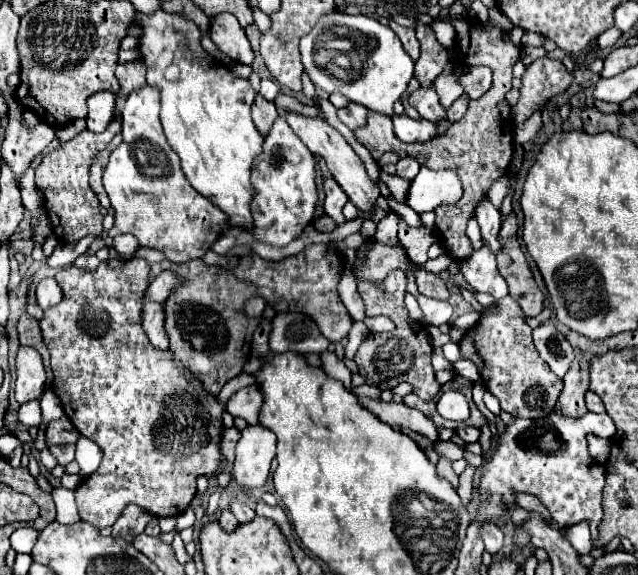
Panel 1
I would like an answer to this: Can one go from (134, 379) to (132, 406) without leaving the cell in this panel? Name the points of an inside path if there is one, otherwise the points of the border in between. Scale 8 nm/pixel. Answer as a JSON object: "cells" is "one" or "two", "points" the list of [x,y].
{"cells":"one","points":[[131,397]]}

